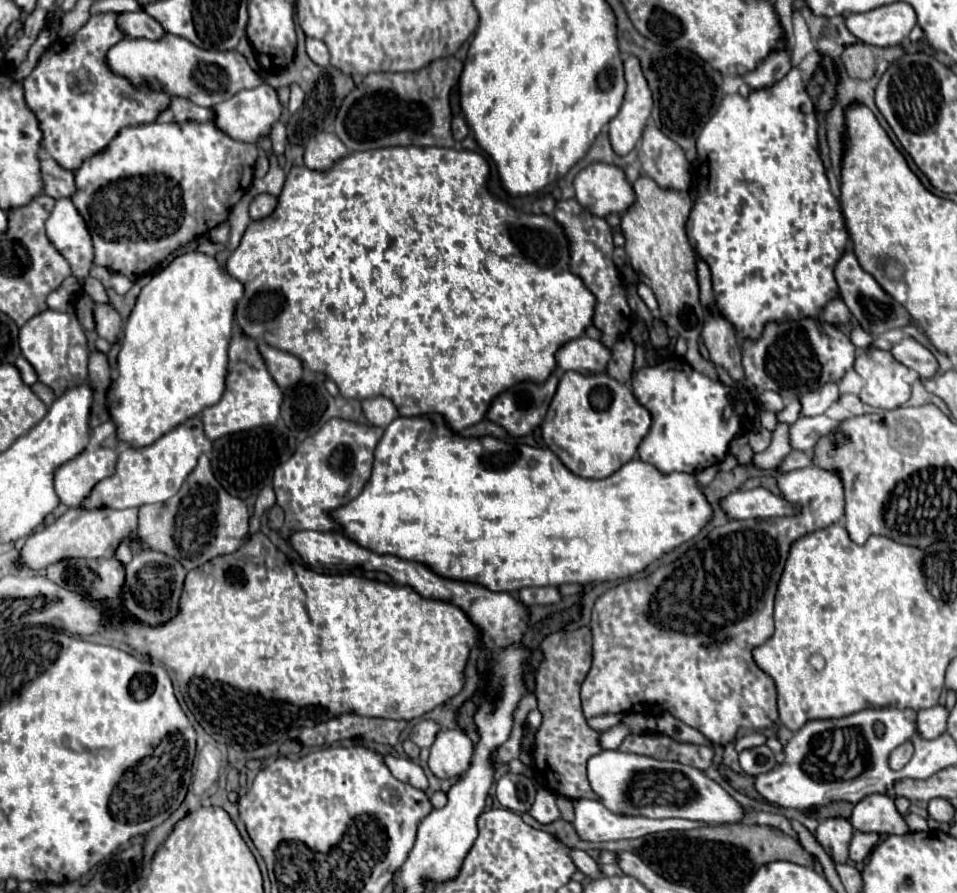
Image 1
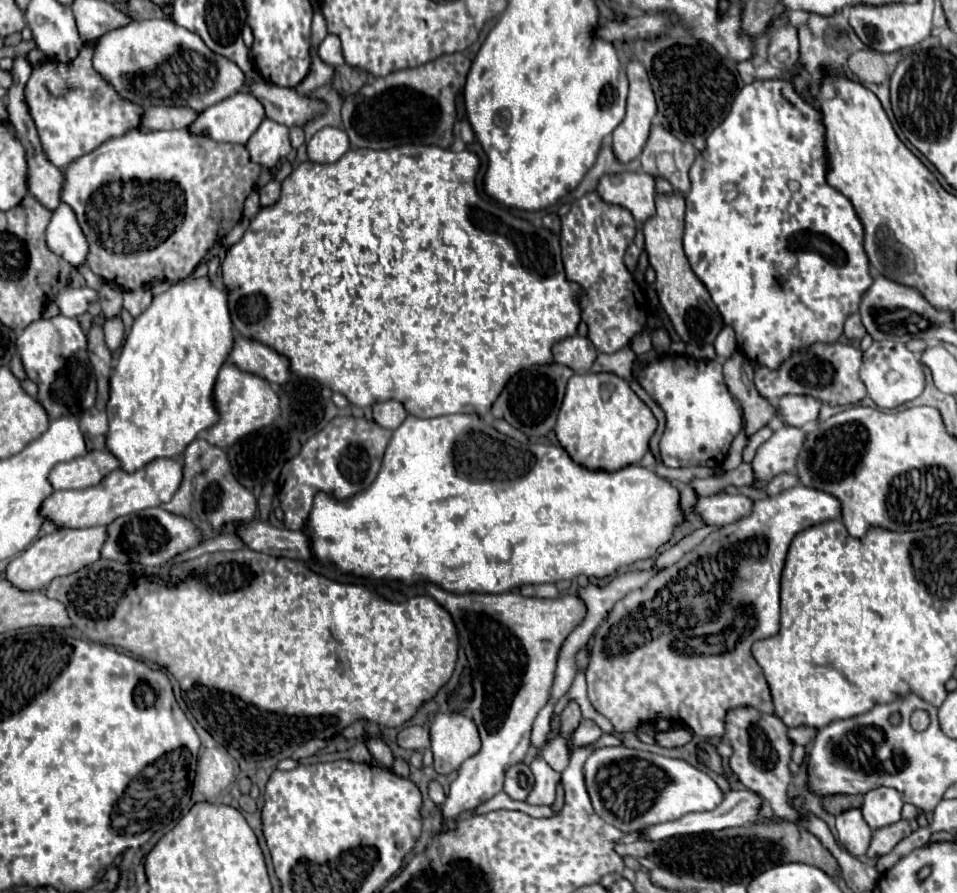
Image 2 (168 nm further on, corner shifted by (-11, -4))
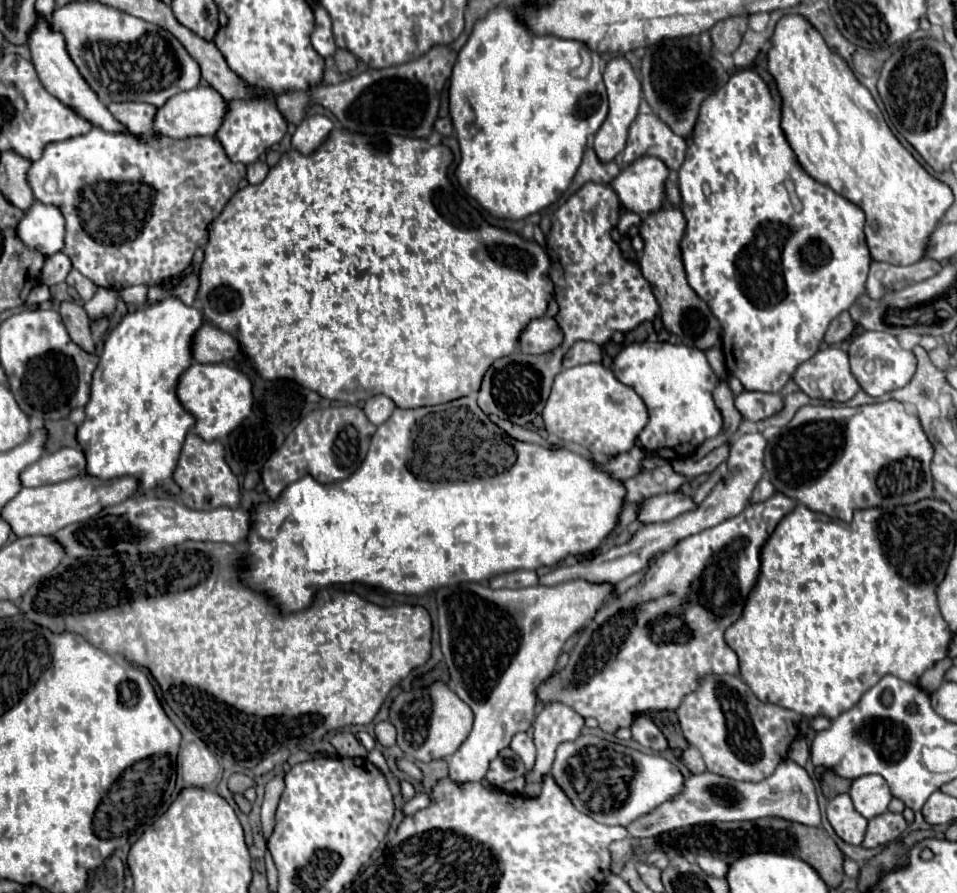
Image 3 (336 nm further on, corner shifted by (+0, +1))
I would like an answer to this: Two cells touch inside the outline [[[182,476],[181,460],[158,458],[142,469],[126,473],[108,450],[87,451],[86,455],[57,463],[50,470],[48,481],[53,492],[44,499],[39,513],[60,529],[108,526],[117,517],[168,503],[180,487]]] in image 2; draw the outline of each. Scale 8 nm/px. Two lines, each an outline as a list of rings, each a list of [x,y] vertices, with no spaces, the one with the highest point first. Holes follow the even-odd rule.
[[[91,450],[87,451],[86,455],[75,457],[71,461],[57,463],[50,470],[48,481],[49,485],[52,485],[52,490],[87,489],[87,487],[98,485],[108,473],[117,468],[119,468],[119,461],[108,450]]]
[[[170,458],[154,459],[133,473],[126,473],[123,469],[117,468],[108,473],[98,485],[87,489],[53,490],[51,495],[42,502],[39,513],[43,519],[52,521],[60,529],[108,526],[117,517],[168,503],[180,487],[182,476],[183,463],[181,460]]]

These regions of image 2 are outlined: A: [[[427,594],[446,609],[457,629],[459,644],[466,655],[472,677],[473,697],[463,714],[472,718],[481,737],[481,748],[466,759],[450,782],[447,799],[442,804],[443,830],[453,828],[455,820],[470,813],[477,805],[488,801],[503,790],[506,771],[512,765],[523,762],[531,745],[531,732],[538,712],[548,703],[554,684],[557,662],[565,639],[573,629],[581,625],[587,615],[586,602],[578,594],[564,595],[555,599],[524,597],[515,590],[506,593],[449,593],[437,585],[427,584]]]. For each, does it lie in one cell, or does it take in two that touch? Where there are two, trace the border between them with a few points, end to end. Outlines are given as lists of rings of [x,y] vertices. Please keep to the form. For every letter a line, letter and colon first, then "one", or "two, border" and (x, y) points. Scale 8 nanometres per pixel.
A: one

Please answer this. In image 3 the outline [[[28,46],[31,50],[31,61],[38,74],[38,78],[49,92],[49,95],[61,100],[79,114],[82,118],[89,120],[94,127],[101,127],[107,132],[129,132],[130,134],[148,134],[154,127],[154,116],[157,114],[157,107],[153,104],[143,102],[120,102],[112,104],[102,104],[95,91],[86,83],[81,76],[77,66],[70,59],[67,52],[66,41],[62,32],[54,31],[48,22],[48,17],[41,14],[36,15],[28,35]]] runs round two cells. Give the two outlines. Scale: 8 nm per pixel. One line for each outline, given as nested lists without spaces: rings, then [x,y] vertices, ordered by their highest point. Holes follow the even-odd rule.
[[[36,15],[36,21],[31,31],[29,31],[28,46],[29,50],[31,50],[32,64],[41,84],[49,92],[49,95],[53,95],[61,100],[63,104],[69,106],[76,114],[89,120],[89,123],[94,124],[94,127],[101,127],[107,132],[126,132],[126,128],[117,122],[115,117],[109,112],[108,105],[99,101],[95,91],[90,88],[85,78],[81,76],[73,59],[69,57],[62,32],[54,31],[50,22],[48,22],[47,16]]]
[[[120,102],[108,104],[108,110],[130,134],[147,135],[152,132],[158,109],[149,103]]]

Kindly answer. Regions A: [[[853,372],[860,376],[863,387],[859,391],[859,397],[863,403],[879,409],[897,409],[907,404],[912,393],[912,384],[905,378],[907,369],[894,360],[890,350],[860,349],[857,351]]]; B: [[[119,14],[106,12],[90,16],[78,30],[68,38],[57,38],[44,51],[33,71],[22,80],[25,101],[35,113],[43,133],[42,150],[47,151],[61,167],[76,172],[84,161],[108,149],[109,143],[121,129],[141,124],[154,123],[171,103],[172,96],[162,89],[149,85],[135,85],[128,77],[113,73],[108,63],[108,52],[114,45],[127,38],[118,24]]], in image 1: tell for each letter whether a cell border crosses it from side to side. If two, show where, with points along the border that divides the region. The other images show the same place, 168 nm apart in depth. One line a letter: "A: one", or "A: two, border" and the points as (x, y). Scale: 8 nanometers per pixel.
A: one
B: one

